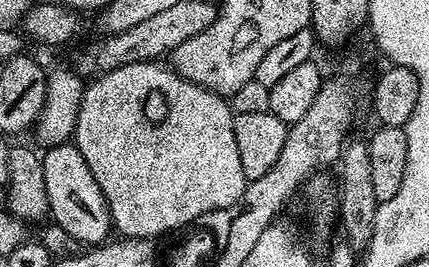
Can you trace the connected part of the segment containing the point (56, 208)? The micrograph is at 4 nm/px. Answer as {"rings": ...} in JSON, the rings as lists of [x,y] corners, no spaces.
{"rings":[[[70,141],[47,146],[42,155],[42,164],[44,185],[48,189],[49,218],[80,245],[101,245],[107,242],[109,235],[106,234],[112,231],[110,210],[80,149]]]}

